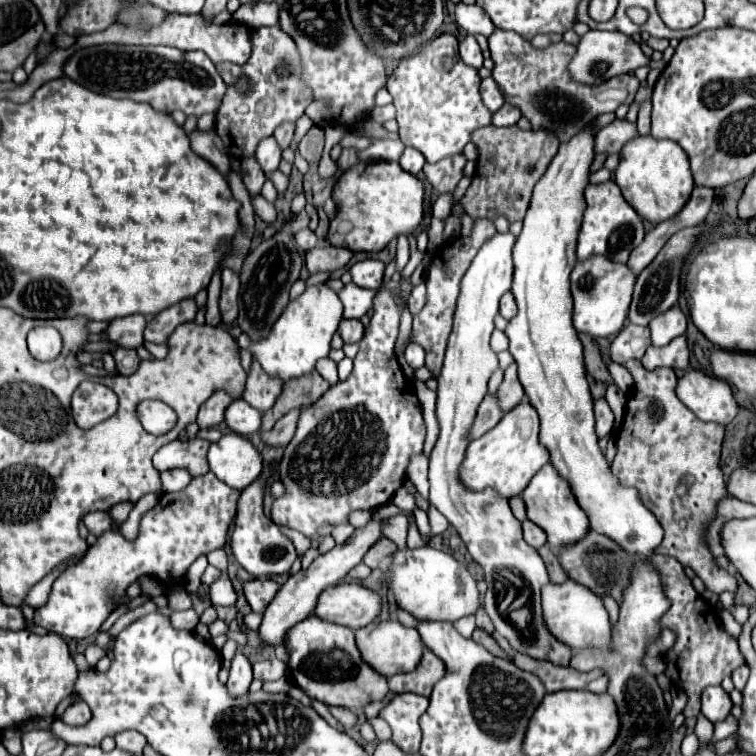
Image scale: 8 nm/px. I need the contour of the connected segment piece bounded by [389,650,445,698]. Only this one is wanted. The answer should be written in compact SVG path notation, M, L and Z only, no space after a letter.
M425 650L421 658L421 666L417 666L417 670L409 674L391 676L389 688L397 694L413 692L413 694L421 694L429 698L433 686L439 682L439 678L443 678L443 674L445 674L445 664L441 662L441 658L437 658L431 650Z

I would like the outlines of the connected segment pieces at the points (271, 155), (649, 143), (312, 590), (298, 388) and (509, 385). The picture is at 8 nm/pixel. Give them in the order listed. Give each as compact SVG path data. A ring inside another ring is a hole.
M269 136L261 142L261 146L257 148L257 154L255 154L259 166L263 168L265 174L271 174L279 168L279 162L281 162L281 148L277 146L277 142Z
M637 136L621 148L615 182L621 188L623 198L637 210L637 214L655 224L675 216L685 206L693 190L687 154L681 146L677 146L677 142L657 140L653 136Z
M371 520L365 528L359 528L355 530L355 534L349 538L347 544L343 546L335 546L333 550L329 550L327 554L321 554L319 558L313 560L313 564L309 566L309 570L301 570L297 572L295 576L291 576L277 592L277 596L273 598L273 602L269 604L269 608L265 610L263 614L263 622L259 626L259 636L265 644L269 646L277 646L283 636L287 634L289 628L293 628L297 622L301 622L303 618L311 616L315 606L317 606L317 600L321 596L321 592L329 586L335 586L339 584L353 566L357 566L361 562L361 558L365 556L365 552L371 548L373 542L377 542L381 538L381 528L383 528L385 522L375 522Z
M317 372L305 378L297 378L297 382L289 382L289 386L283 386L283 392L273 408L263 414L263 430L271 430L275 422L283 418L289 410L311 406L327 392L327 388L329 384Z
M513 362L505 370L505 378L497 390L497 404L503 412L509 412L517 404L521 404L523 398L525 398L525 392L523 392L523 386L519 384L519 378L517 378L517 364Z

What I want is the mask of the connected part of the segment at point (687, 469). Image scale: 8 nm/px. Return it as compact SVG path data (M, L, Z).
M637 360L629 362L627 370L635 378L635 394L627 400L625 420L617 432L613 474L623 486L637 488L645 506L661 522L665 538L657 554L669 554L683 566L691 566L711 592L721 594L729 590L735 594L735 576L717 566L707 544L707 528L717 516L717 506L723 498L729 498L727 482L719 468L725 426L701 422L681 404L675 394L677 374L673 368L647 372Z

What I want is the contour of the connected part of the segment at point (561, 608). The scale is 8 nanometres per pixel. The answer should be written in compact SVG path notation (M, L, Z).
M567 580L563 584L545 584L541 590L543 596L543 618L547 622L549 632L571 646L573 650L589 648L589 646L605 646L609 642L609 630L611 630L611 620L609 614L597 594L593 590L585 588L579 582Z

